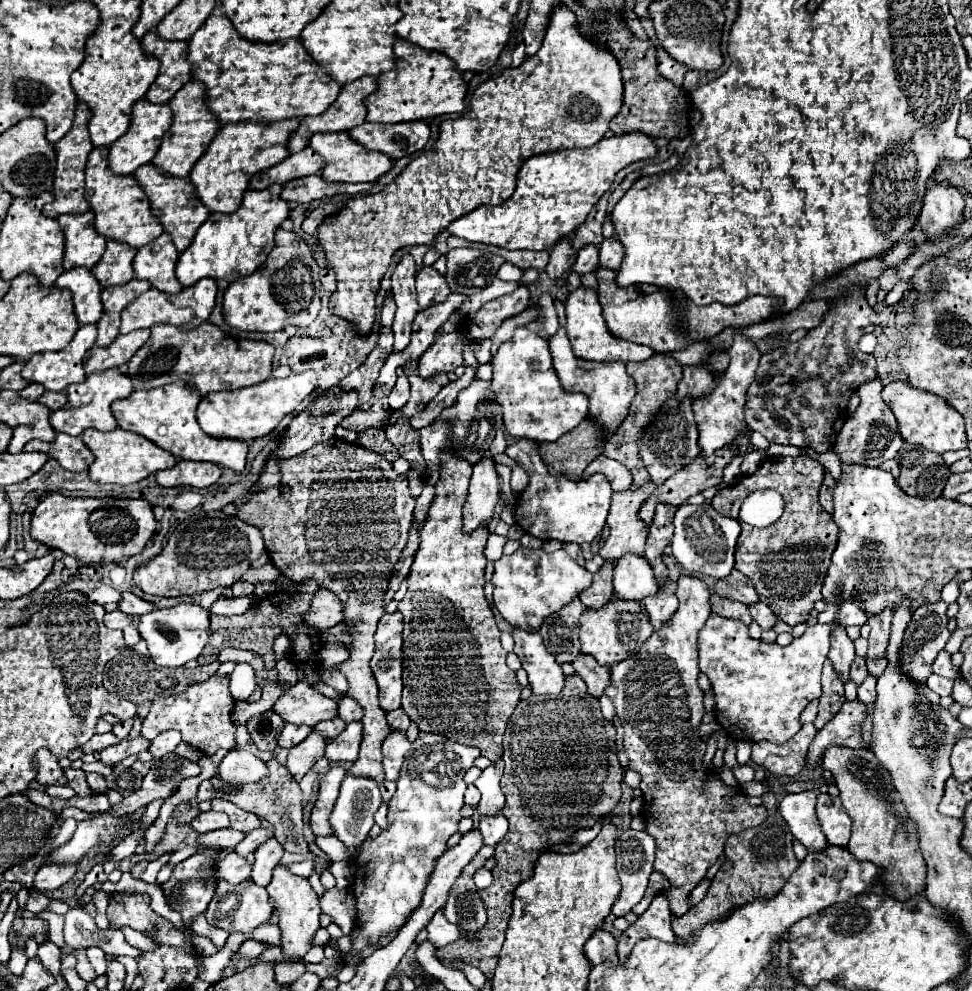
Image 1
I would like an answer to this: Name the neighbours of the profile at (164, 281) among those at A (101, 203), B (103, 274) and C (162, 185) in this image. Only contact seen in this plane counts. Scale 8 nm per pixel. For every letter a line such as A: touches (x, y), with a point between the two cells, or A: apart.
A: touches (150, 241)
B: touches (132, 263)
C: touches (172, 241)

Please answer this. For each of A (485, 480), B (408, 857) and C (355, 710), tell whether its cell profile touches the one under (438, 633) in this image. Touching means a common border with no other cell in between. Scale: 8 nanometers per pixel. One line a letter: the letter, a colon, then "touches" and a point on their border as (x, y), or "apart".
A: touches (463, 506)
B: touches (452, 741)
C: apart

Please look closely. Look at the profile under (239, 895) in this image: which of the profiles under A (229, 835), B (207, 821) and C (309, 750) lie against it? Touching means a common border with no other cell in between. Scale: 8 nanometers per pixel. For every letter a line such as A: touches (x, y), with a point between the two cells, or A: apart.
A: apart
B: apart
C: apart

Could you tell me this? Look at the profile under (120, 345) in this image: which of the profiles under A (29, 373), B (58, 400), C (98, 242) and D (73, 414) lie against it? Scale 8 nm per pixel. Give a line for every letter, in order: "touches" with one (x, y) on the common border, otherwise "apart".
A: touches (84, 359)
B: apart
C: apart
D: touches (102, 371)

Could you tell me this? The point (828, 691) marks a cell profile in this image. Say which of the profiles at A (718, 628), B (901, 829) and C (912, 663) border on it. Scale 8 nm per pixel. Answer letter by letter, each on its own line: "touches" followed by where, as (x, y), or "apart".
A: touches (820, 678)
B: apart
C: apart

